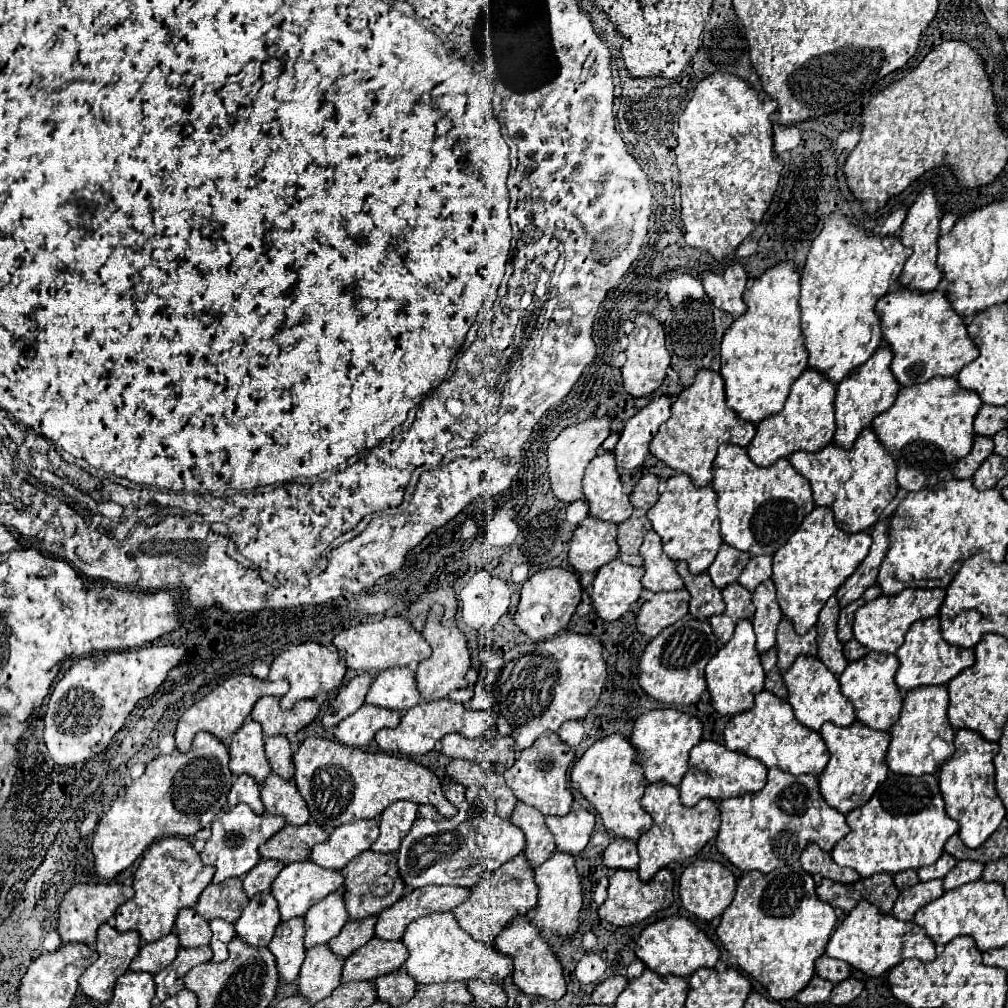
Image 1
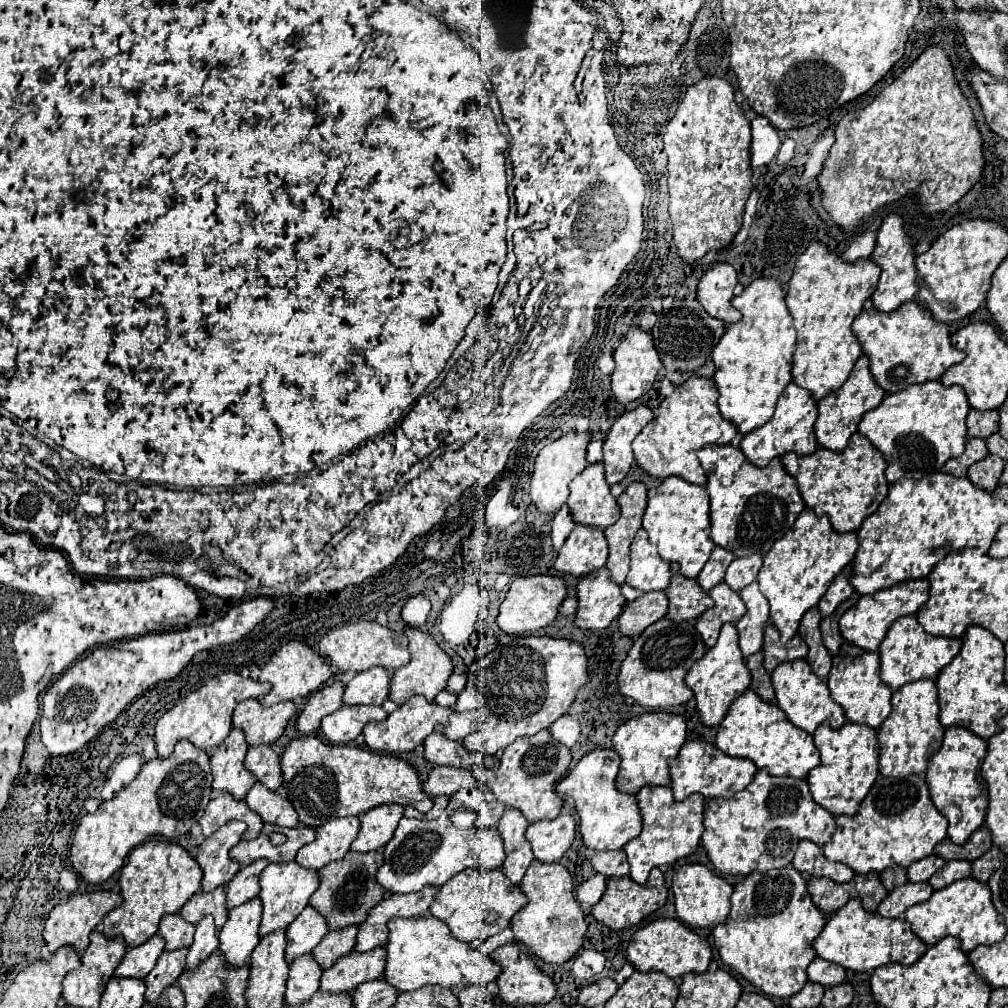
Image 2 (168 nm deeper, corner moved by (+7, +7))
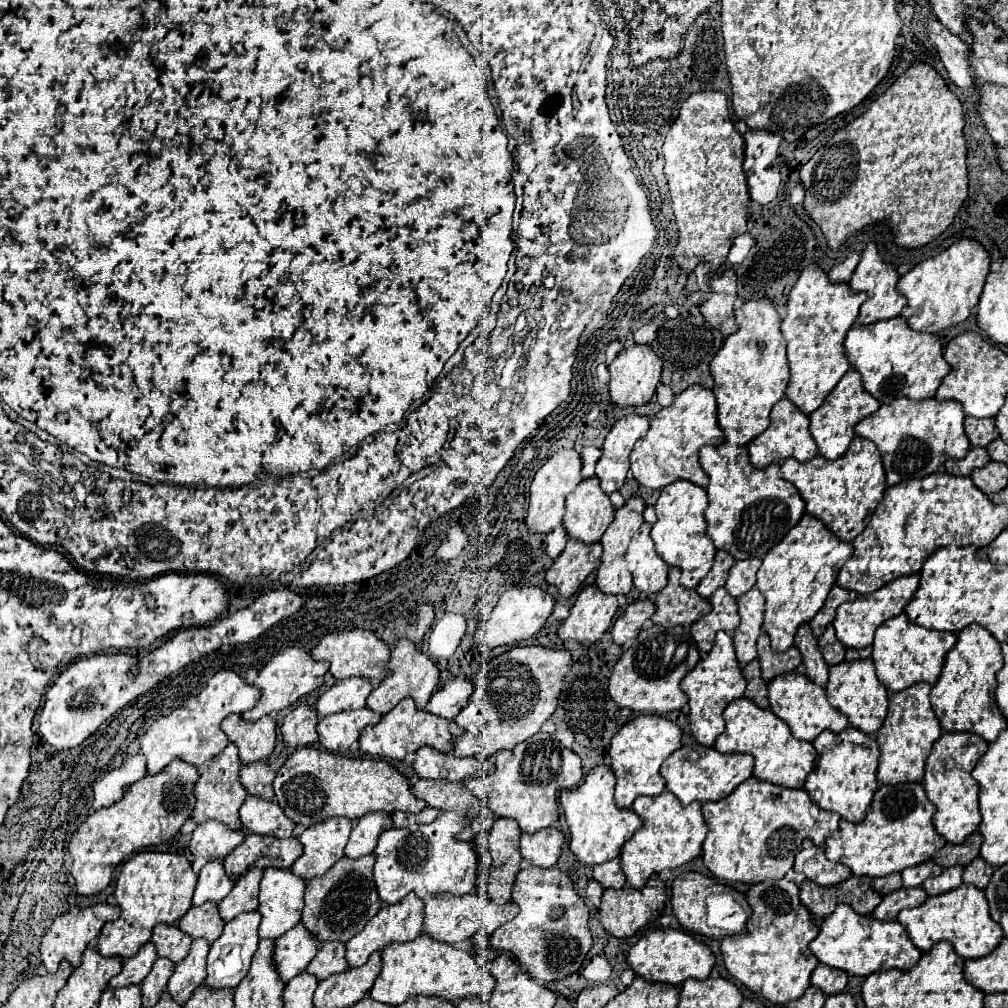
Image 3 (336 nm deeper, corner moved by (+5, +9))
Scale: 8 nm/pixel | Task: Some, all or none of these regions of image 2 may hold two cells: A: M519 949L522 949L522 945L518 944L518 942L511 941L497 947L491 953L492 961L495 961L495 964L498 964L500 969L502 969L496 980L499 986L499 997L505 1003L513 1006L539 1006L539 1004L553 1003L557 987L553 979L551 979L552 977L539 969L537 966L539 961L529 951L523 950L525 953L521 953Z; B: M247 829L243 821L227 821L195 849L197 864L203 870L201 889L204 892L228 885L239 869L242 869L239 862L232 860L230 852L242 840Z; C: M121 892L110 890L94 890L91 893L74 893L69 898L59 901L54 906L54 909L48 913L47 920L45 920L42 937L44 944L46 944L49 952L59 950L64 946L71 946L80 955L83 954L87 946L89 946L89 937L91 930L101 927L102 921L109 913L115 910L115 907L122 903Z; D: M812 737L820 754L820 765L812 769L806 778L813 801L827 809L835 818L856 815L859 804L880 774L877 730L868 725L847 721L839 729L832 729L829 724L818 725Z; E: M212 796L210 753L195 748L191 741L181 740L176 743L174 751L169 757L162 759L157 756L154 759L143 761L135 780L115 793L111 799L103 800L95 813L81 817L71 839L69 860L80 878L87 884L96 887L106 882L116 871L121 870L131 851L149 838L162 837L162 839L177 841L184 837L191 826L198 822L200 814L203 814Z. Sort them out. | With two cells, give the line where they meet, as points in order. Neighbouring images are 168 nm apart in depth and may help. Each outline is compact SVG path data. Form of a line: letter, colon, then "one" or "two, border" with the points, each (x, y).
A: one
B: one
C: one
D: one
E: one

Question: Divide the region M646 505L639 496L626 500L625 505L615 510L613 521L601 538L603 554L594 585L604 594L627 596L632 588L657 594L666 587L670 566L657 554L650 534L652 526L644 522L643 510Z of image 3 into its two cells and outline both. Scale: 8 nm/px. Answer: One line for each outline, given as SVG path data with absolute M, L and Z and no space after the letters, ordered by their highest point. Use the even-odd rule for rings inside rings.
M634 496L626 500L625 505L615 510L613 521L608 529L605 530L603 538L601 538L600 543L603 547L603 554L597 571L597 580L594 585L604 594L627 596L632 588L634 588L633 578L629 572L628 566L626 566L625 553L633 534L644 523L643 510L646 505L643 498L639 496Z
M644 522L633 534L625 553L626 566L633 578L634 588L639 592L657 594L666 587L670 566L667 566L651 538L652 526Z

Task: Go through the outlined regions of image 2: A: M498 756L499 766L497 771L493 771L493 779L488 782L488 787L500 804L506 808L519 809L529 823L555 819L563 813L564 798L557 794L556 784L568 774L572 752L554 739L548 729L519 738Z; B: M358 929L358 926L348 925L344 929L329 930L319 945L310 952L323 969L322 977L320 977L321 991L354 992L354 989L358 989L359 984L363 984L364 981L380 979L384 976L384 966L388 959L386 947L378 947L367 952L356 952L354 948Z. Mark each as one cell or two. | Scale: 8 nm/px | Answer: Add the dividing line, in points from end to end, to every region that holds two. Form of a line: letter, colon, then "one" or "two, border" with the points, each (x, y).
A: one
B: two, border (353, 948), (338, 959), (323, 970)

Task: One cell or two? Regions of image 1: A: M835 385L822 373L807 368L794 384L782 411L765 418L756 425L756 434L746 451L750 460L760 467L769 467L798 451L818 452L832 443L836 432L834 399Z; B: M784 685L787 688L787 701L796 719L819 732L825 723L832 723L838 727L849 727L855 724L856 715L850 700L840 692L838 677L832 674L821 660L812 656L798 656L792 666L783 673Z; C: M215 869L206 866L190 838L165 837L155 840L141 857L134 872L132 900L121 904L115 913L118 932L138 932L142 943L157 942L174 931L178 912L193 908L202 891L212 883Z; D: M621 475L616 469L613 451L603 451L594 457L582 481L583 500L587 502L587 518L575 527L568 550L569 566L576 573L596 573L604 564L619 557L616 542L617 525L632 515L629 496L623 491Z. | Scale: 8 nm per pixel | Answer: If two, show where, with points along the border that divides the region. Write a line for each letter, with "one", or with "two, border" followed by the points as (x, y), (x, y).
A: one
B: one
C: one
D: two, border (587, 515), (602, 520), (616, 525)

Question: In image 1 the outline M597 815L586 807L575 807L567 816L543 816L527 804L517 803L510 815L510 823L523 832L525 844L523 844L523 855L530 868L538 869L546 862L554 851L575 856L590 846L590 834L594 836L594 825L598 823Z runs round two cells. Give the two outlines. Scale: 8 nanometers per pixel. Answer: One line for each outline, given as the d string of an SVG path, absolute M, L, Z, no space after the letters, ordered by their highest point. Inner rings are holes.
M517 803L510 823L523 832L523 855L530 868L538 869L555 851L554 836L545 824L545 816L527 804Z
M575 807L567 816L545 817L545 824L554 836L555 851L575 856L590 846L597 815L586 807Z

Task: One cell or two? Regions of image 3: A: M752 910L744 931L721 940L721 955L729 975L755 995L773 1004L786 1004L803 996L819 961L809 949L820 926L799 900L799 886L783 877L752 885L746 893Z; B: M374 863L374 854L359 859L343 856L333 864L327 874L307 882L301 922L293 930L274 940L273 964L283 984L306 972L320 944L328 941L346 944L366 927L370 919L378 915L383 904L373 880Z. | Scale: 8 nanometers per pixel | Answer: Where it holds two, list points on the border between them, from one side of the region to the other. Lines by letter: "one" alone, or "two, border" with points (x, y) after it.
A: one
B: two, border (301, 922), (309, 933), (319, 944)

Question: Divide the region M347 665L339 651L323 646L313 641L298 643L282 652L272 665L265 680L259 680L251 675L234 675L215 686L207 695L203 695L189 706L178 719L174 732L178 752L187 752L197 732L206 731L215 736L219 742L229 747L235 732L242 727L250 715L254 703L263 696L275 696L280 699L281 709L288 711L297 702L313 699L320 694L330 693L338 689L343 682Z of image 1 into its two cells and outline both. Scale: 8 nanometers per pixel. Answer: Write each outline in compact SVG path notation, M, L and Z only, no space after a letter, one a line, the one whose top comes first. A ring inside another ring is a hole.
M309 641L288 647L285 652L276 656L272 665L269 666L270 674L267 679L270 682L284 679L289 683L288 693L280 699L281 709L288 711L297 702L313 699L320 694L330 693L331 690L338 689L343 682L346 670L344 656L337 649Z
M234 675L215 686L207 695L203 695L189 706L178 719L174 732L178 752L187 752L192 745L192 740L197 732L206 731L215 736L219 742L229 747L235 732L242 727L250 715L254 703L263 696L275 696L281 699L289 690L287 680L270 682L268 679L259 680L251 675Z

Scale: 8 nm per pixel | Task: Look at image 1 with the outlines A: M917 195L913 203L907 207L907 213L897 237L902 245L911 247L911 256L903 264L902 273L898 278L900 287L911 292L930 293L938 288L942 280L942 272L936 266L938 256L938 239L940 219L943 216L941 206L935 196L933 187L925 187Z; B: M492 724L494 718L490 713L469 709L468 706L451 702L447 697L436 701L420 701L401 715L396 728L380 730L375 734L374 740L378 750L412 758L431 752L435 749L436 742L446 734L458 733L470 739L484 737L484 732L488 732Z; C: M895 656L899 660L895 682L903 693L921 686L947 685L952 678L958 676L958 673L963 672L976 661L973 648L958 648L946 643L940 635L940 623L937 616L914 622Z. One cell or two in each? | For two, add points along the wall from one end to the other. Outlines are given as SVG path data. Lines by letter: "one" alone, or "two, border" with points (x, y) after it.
A: one
B: one
C: one

